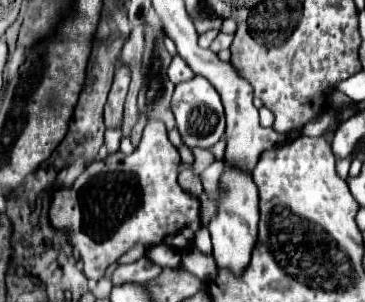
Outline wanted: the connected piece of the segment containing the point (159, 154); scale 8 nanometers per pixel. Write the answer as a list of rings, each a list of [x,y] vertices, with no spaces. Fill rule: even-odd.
[[[149,121],[139,147],[131,155],[113,153],[105,161],[93,161],[71,187],[65,187],[53,195],[49,217],[53,225],[57,225],[57,229],[73,233],[73,245],[83,257],[83,273],[87,275],[87,279],[101,279],[105,269],[135,243],[141,243],[145,247],[167,243],[177,249],[191,245],[199,229],[199,199],[179,187],[177,165],[179,153],[167,139],[165,125],[161,125],[161,121]]]

